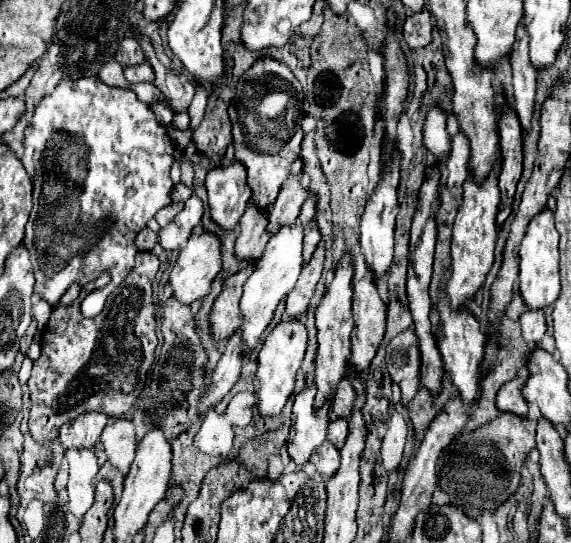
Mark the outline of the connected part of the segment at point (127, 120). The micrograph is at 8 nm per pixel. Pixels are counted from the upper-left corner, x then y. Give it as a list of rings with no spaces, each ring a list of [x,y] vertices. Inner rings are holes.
[[[64,78],[56,90],[42,98],[36,106],[36,112],[24,132],[24,156],[22,164],[32,176],[34,192],[34,208],[30,220],[26,224],[24,244],[30,250],[36,286],[34,292],[46,300],[50,306],[56,306],[60,296],[72,282],[80,282],[82,286],[100,272],[108,270],[114,282],[122,282],[134,264],[134,238],[146,226],[148,220],[156,216],[158,210],[172,204],[172,178],[170,166],[174,162],[174,142],[170,140],[166,128],[154,118],[154,112],[148,104],[140,102],[132,90],[106,86],[100,78],[80,78],[68,80]],[[80,146],[86,150],[86,178],[80,184],[78,192],[78,220],[72,218],[72,176],[80,176]],[[52,240],[60,240],[54,248],[58,248],[58,258],[64,260],[64,266],[52,268]]]

